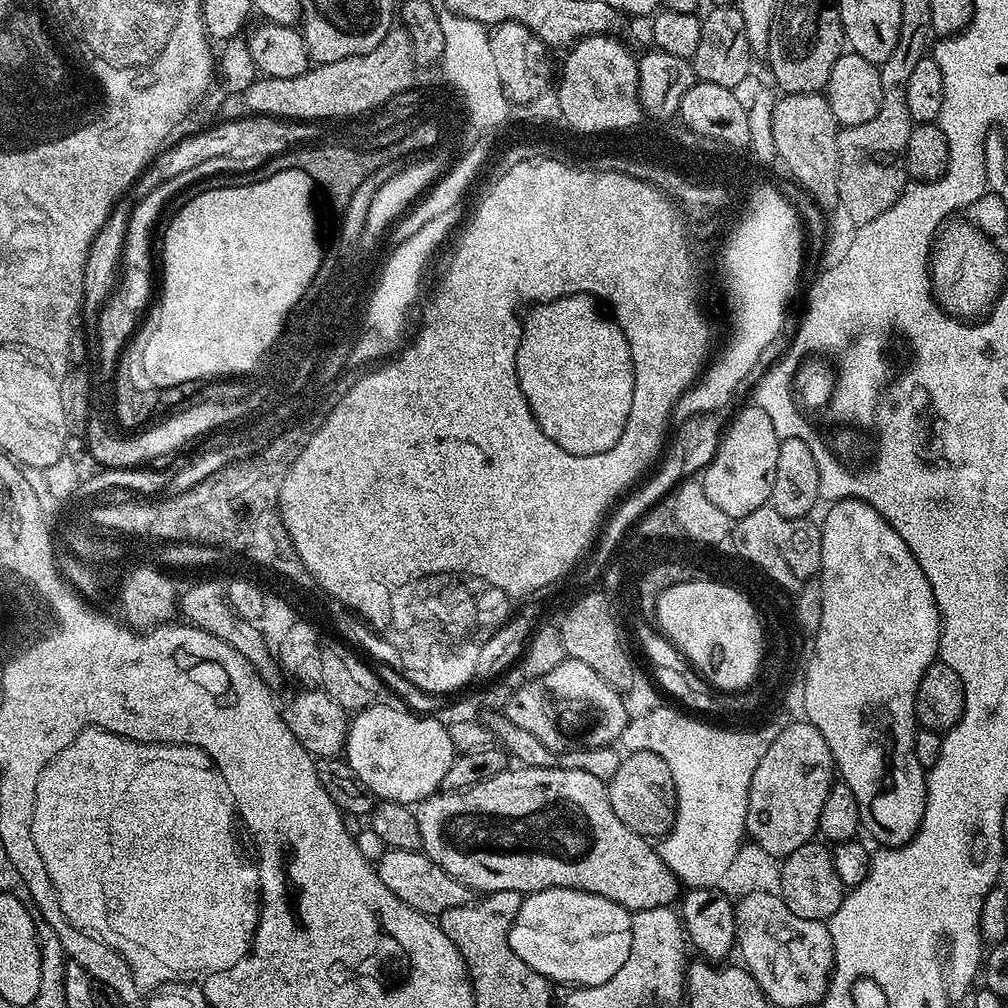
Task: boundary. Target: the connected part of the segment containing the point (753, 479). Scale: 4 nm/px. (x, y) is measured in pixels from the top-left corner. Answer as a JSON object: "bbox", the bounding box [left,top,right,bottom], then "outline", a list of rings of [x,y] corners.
{"bbox":[702,406,781,516],"outline":[[[755,406],[743,408],[731,417],[730,423],[725,427],[713,460],[702,472],[702,483],[706,498],[710,498],[714,506],[724,508],[724,512],[745,516],[765,507],[772,499],[774,470],[778,466],[781,439],[774,430],[774,422],[770,422],[766,415],[766,410]]]}

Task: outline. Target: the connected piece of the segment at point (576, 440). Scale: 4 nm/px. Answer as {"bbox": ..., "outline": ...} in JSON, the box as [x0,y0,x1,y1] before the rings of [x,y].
{"bbox":[520,296,634,456],"outline":[[[576,296],[576,300],[560,300],[560,304],[548,304],[548,308],[540,308],[540,312],[530,312],[532,320],[528,320],[528,332],[524,332],[524,348],[520,348],[520,384],[524,384],[524,392],[528,392],[528,405],[538,422],[540,431],[546,433],[554,443],[562,446],[575,456],[593,456],[608,452],[624,436],[624,427],[630,418],[630,410],[634,402],[634,364],[628,364],[628,348],[624,348],[624,336],[596,312],[596,304],[592,300],[584,300],[584,296]]]}

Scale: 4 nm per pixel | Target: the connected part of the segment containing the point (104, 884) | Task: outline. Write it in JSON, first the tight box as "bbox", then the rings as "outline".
{"bbox":[32,728,260,993],"outline":[[[85,728],[79,732],[74,742],[59,752],[38,778],[32,819],[34,846],[38,846],[38,854],[42,854],[42,862],[46,862],[46,874],[50,874],[50,882],[54,882],[60,911],[66,914],[74,927],[81,928],[95,940],[119,952],[130,966],[134,982],[141,990],[154,988],[152,990],[187,993],[191,989],[191,980],[200,982],[222,970],[230,970],[247,948],[252,947],[252,936],[260,921],[260,906],[255,901],[248,903],[245,897],[251,880],[240,876],[238,852],[233,847],[232,836],[228,835],[228,808],[224,808],[224,799],[220,797],[223,784],[220,773],[200,748],[191,748],[188,744],[143,744],[101,728]]]}

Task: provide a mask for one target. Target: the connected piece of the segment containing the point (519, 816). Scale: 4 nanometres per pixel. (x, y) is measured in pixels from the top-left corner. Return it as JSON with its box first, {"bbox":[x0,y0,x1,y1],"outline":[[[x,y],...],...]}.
{"bbox":[415,766,678,913],"outline":[[[512,766],[473,788],[467,788],[461,792],[441,790],[434,796],[428,796],[425,800],[420,801],[415,809],[415,814],[418,818],[418,830],[422,830],[424,855],[429,856],[438,866],[442,866],[442,870],[446,870],[446,874],[459,880],[465,888],[469,890],[477,888],[480,894],[497,892],[498,890],[514,890],[521,894],[527,894],[547,888],[573,888],[590,894],[598,894],[602,898],[610,898],[610,902],[618,902],[631,913],[651,908],[663,908],[671,905],[677,899],[678,881],[676,875],[664,865],[659,851],[653,845],[651,848],[648,845],[651,843],[645,837],[634,834],[634,830],[630,830],[630,826],[626,826],[626,822],[622,822],[622,818],[618,818],[618,814],[614,814],[614,810],[610,806],[607,783],[594,778],[594,774],[586,774],[582,770]]]}

